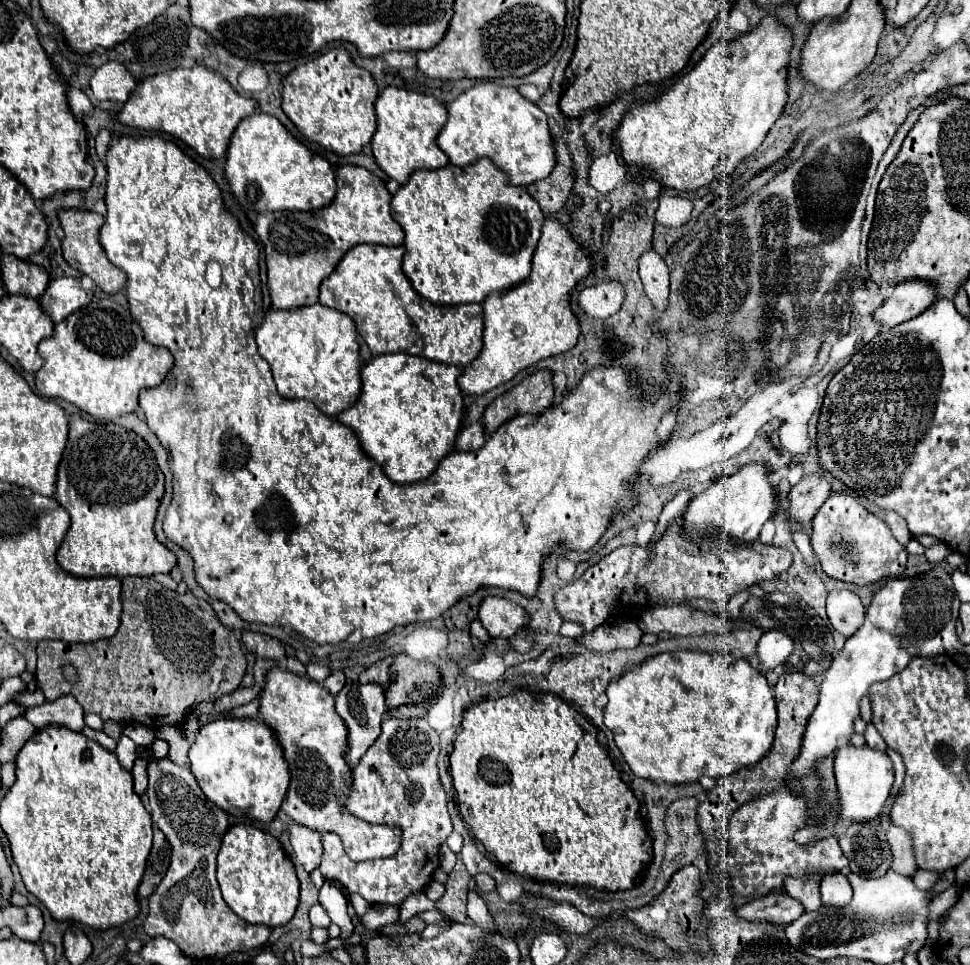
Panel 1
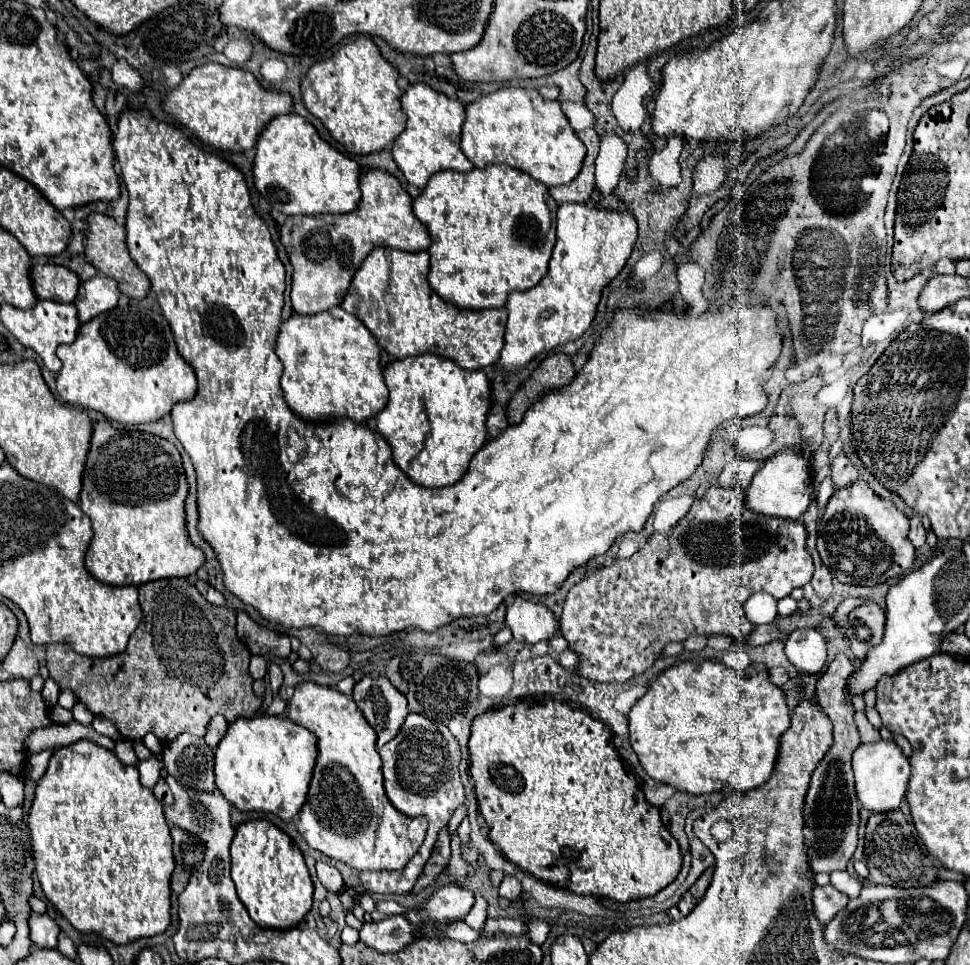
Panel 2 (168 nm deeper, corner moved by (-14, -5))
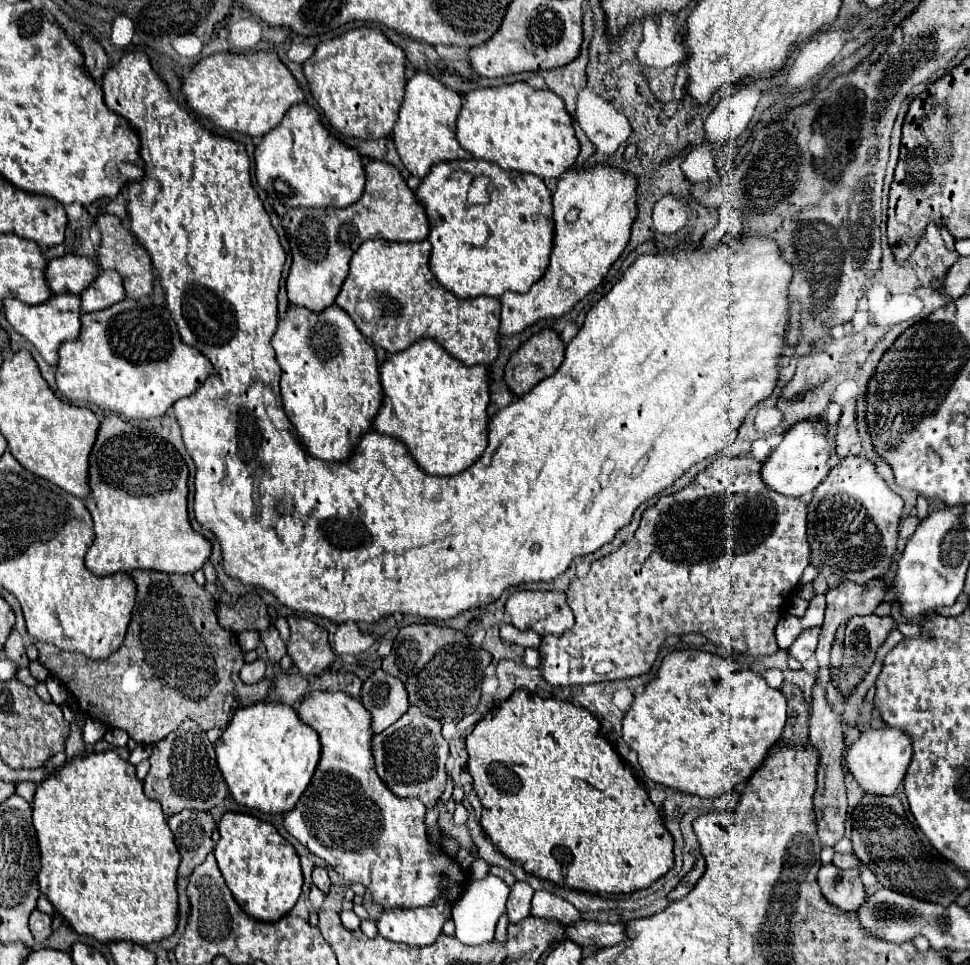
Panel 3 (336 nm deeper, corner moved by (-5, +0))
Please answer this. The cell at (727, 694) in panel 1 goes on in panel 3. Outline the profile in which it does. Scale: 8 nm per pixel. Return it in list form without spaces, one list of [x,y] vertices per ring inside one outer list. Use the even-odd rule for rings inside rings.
[[[685,648],[667,654],[657,676],[645,686],[643,694],[633,698],[623,718],[623,740],[637,752],[639,764],[649,780],[687,794],[715,798],[749,780],[769,748],[781,738],[785,720],[785,696],[771,688],[763,676],[739,668],[723,656]]]

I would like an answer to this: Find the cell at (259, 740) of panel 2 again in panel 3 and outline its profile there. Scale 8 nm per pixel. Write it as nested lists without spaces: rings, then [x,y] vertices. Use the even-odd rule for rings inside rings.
[[[257,702],[253,706],[235,710],[233,720],[225,728],[223,736],[215,742],[215,752],[217,752],[217,766],[237,804],[257,808],[265,814],[285,814],[295,808],[297,800],[311,782],[313,770],[319,762],[321,744],[317,732],[307,724],[303,724],[291,706],[279,702]]]

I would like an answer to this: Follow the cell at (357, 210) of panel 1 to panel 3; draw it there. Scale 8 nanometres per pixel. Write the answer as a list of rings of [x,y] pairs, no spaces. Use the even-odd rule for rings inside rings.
[[[371,160],[365,166],[365,192],[347,208],[297,208],[287,210],[281,224],[293,252],[293,264],[287,276],[287,296],[295,306],[321,310],[335,302],[341,284],[349,272],[353,252],[369,238],[383,238],[389,242],[419,242],[429,234],[429,224],[423,206],[409,190],[399,170],[391,164]],[[317,218],[325,232],[317,232]]]

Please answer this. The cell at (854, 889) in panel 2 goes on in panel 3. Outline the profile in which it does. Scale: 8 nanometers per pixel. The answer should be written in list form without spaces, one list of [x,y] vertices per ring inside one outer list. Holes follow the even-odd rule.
[[[835,854],[833,858],[833,864],[839,868],[839,870],[851,870],[859,864],[859,860],[855,858],[855,854]]]

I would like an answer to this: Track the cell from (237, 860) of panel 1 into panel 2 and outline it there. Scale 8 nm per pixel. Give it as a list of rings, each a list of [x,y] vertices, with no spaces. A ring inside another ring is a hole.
[[[262,819],[262,821],[246,821],[236,827],[236,837],[232,841],[230,853],[232,853],[232,881],[236,883],[238,897],[246,905],[256,925],[272,927],[272,929],[296,927],[304,919],[304,915],[310,911],[312,893],[314,893],[314,885],[298,845],[276,825]]]

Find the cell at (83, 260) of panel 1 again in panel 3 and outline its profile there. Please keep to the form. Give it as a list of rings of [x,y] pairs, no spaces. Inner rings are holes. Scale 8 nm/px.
[[[101,214],[95,218],[95,226],[101,232],[101,244],[97,250],[97,262],[103,270],[115,270],[123,278],[123,288],[129,298],[143,298],[149,296],[153,290],[153,270],[151,270],[151,260],[147,252],[135,244],[133,234],[123,228],[121,220],[111,214]]]

